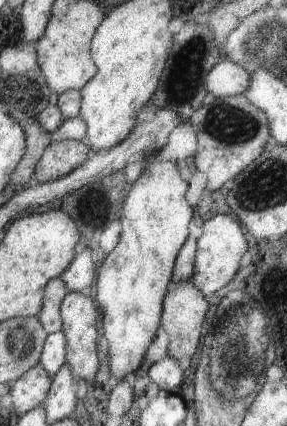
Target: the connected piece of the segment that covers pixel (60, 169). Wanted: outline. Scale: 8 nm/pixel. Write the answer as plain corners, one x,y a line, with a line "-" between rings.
66,140
66,142
54,142
44,152
38,170
36,170
36,182
46,184
60,180
74,170
78,170
84,162
88,162
92,156
92,148
86,146
80,140

